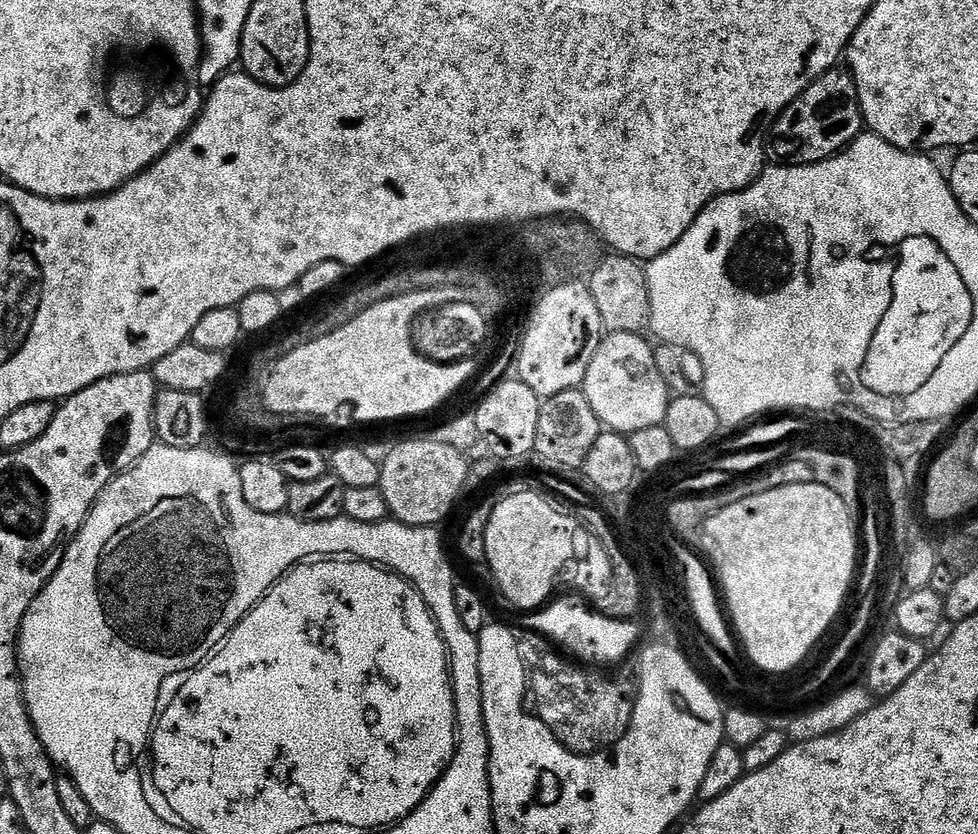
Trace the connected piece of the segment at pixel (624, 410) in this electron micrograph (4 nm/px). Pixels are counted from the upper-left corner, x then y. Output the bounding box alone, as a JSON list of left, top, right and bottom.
[582,332,670,434]

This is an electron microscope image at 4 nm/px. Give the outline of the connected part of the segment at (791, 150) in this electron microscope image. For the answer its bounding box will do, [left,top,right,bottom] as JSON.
[766,66,865,164]

